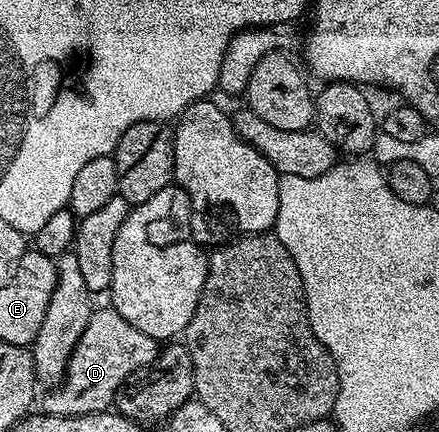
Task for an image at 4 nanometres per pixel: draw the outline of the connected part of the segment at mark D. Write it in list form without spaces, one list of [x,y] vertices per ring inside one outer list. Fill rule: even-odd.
[[[94,309],[91,320],[87,320],[87,328],[83,328],[83,336],[79,336],[79,344],[75,344],[75,350],[71,352],[64,378],[48,391],[49,395],[45,399],[43,399],[44,397],[40,399],[40,409],[44,413],[55,416],[98,414],[100,410],[109,410],[114,405],[115,395],[122,385],[138,372],[152,367],[158,353],[158,339],[147,336],[147,332],[139,332],[139,328],[135,328],[135,324],[127,324],[127,320],[123,320],[123,316],[119,316],[117,310]]]

